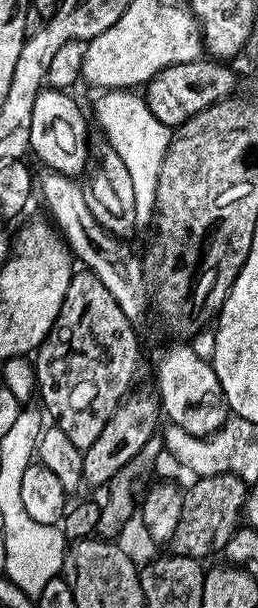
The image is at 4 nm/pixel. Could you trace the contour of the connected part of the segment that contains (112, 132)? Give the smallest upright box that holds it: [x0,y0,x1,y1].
[92,93,172,225]

